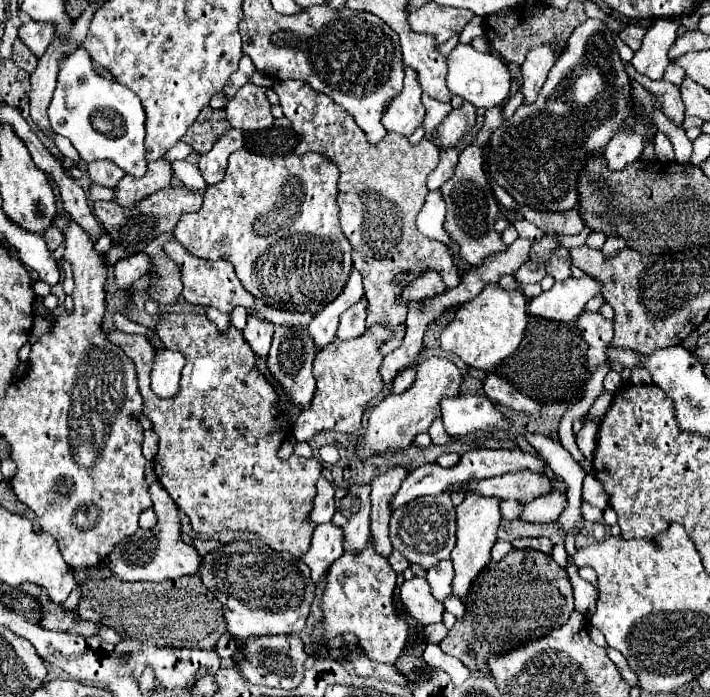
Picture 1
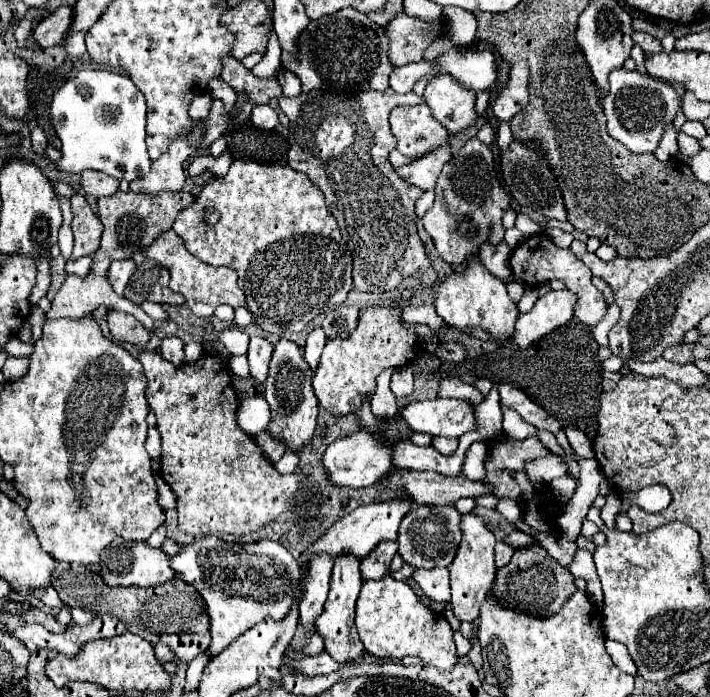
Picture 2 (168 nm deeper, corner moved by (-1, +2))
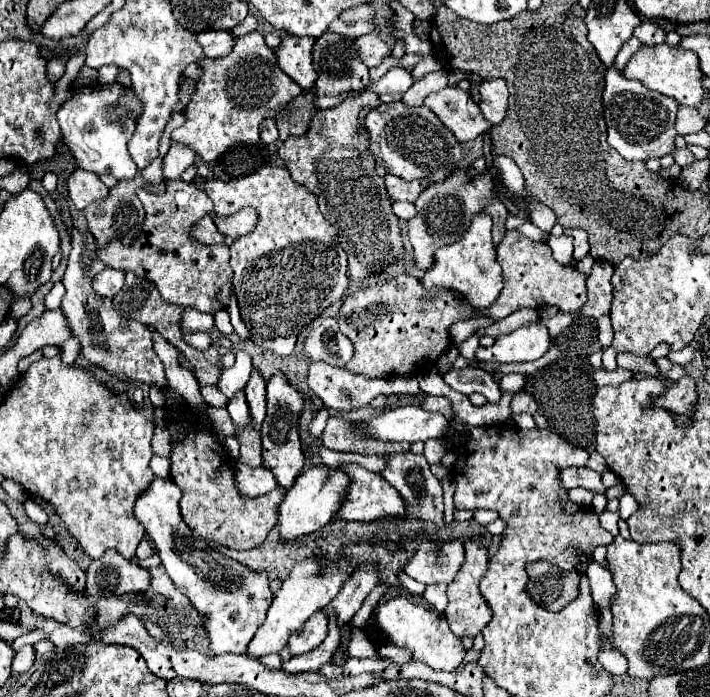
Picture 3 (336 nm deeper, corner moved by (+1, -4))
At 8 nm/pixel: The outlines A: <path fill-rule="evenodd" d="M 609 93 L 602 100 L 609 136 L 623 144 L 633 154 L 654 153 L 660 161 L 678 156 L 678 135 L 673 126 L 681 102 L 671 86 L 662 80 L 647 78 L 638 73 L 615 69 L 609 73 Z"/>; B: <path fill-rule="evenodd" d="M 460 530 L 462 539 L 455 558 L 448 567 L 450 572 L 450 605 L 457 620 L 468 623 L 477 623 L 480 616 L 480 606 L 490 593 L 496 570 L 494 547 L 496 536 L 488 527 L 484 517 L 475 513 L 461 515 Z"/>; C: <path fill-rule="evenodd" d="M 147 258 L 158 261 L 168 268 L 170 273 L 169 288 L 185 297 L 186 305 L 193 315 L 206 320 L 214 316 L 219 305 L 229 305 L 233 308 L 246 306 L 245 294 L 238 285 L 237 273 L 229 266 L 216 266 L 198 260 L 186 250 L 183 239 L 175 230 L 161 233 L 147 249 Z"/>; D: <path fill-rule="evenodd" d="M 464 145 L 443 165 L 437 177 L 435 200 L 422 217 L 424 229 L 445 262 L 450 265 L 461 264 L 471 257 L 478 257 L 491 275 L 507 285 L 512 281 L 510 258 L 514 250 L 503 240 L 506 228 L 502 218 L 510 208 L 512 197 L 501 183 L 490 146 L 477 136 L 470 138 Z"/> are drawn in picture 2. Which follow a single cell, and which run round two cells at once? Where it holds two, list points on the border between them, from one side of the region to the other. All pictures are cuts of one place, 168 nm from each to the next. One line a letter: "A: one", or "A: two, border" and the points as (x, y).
A: two, border (672, 123), (663, 130), (654, 152)
B: one
C: one
D: two, border (503, 241), (496, 245), (487, 242), (479, 250), (478, 256)

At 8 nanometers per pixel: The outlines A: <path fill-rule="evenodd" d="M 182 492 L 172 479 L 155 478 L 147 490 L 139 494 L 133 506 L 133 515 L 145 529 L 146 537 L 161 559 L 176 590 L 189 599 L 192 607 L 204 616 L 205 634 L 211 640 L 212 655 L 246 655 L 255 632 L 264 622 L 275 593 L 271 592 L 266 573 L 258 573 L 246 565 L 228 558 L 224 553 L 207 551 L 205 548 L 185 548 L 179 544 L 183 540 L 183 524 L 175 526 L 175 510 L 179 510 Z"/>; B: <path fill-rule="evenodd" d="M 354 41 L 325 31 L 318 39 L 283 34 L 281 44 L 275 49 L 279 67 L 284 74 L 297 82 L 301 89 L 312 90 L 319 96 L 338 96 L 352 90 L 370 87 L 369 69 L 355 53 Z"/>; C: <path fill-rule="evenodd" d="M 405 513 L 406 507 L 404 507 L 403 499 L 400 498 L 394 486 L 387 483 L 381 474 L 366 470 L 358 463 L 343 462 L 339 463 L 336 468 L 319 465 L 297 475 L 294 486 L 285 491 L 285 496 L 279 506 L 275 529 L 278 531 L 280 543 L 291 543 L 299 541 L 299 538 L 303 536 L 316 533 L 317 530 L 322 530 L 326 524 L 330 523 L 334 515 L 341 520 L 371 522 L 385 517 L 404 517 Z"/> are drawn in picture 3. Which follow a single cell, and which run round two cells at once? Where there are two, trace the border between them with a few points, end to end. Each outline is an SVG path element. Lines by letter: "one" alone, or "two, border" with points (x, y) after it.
A: one
B: two, border (316, 39), (313, 45), (313, 64), (318, 76), (311, 89)
C: two, border (335, 468), (343, 472), (349, 481), (343, 499), (334, 514)

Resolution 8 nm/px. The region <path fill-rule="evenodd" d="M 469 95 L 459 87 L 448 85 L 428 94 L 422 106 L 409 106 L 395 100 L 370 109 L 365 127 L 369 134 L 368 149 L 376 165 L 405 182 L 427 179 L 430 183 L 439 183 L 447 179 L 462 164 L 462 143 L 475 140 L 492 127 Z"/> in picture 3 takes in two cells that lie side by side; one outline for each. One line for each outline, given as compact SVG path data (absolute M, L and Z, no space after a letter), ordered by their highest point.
M447 86L428 94L424 105L455 135L459 143L475 140L490 130L492 124L482 116L479 105L468 92L456 86Z
M402 100L381 103L366 114L365 127L369 134L368 149L376 165L405 182L416 179L427 179L430 183L443 182L462 164L462 143L425 105L409 106Z

